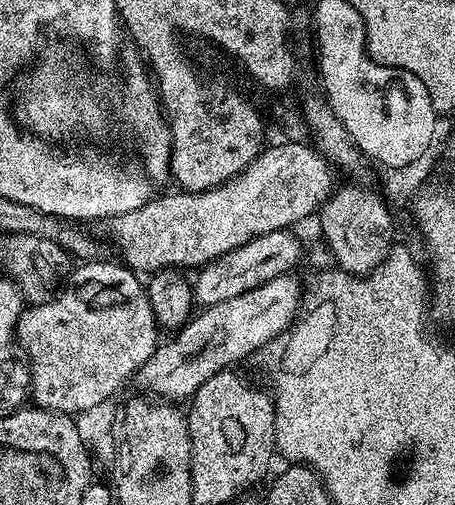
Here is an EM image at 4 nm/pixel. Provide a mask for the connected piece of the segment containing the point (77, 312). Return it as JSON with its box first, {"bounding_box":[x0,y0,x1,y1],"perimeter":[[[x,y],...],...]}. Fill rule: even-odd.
{"bounding_box":[17,261,161,416],"perimeter":[[[83,261],[72,270],[65,286],[58,292],[54,299],[50,299],[45,305],[36,307],[28,306],[23,314],[19,316],[17,328],[17,343],[20,348],[27,350],[26,358],[29,360],[31,368],[31,390],[34,402],[42,407],[44,411],[62,411],[63,414],[74,416],[75,411],[91,411],[94,407],[99,407],[127,378],[134,376],[149,361],[149,357],[154,353],[155,348],[161,342],[161,328],[155,322],[155,314],[149,305],[146,286],[141,282],[140,276],[132,271],[130,267],[122,262],[103,263],[104,261]]]}

